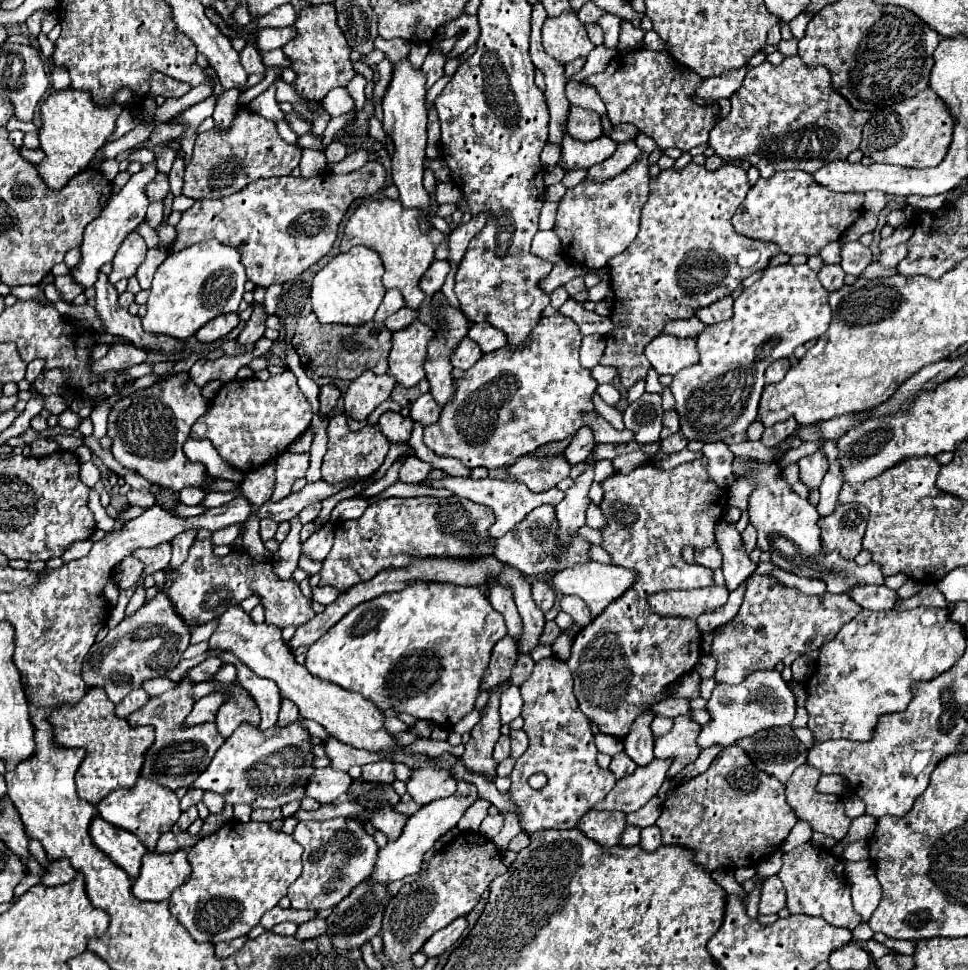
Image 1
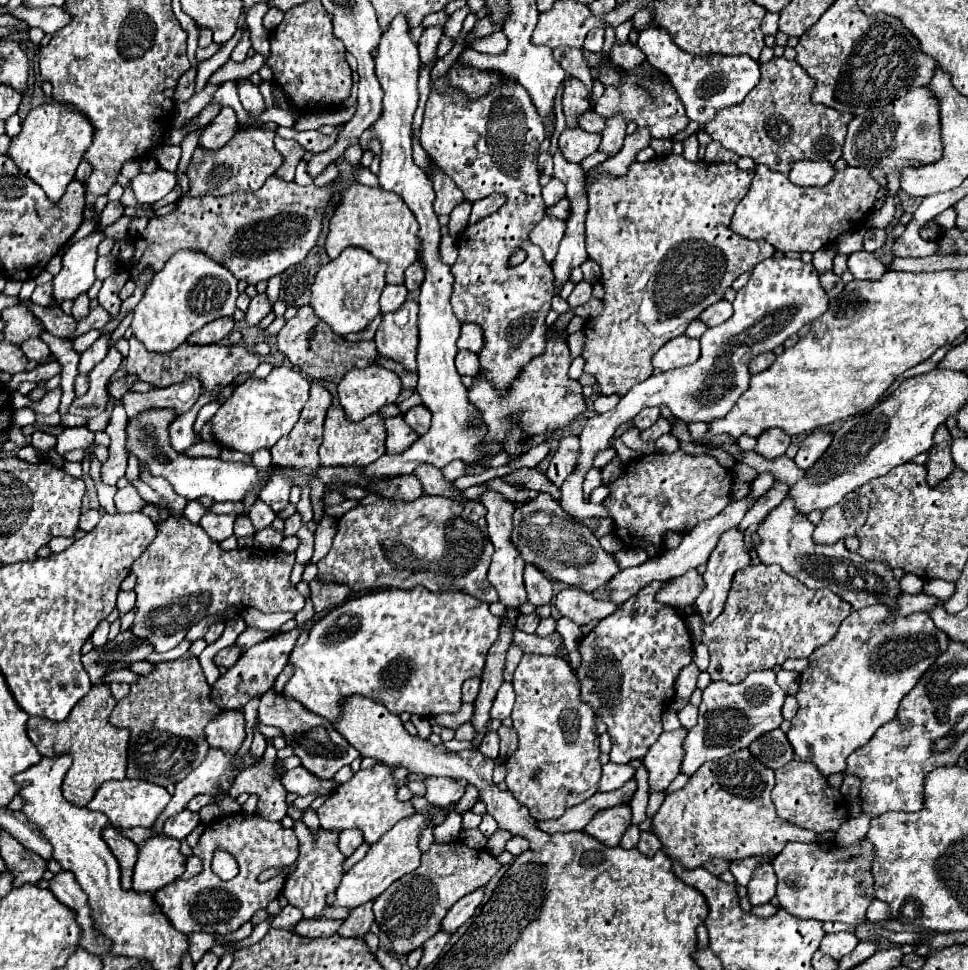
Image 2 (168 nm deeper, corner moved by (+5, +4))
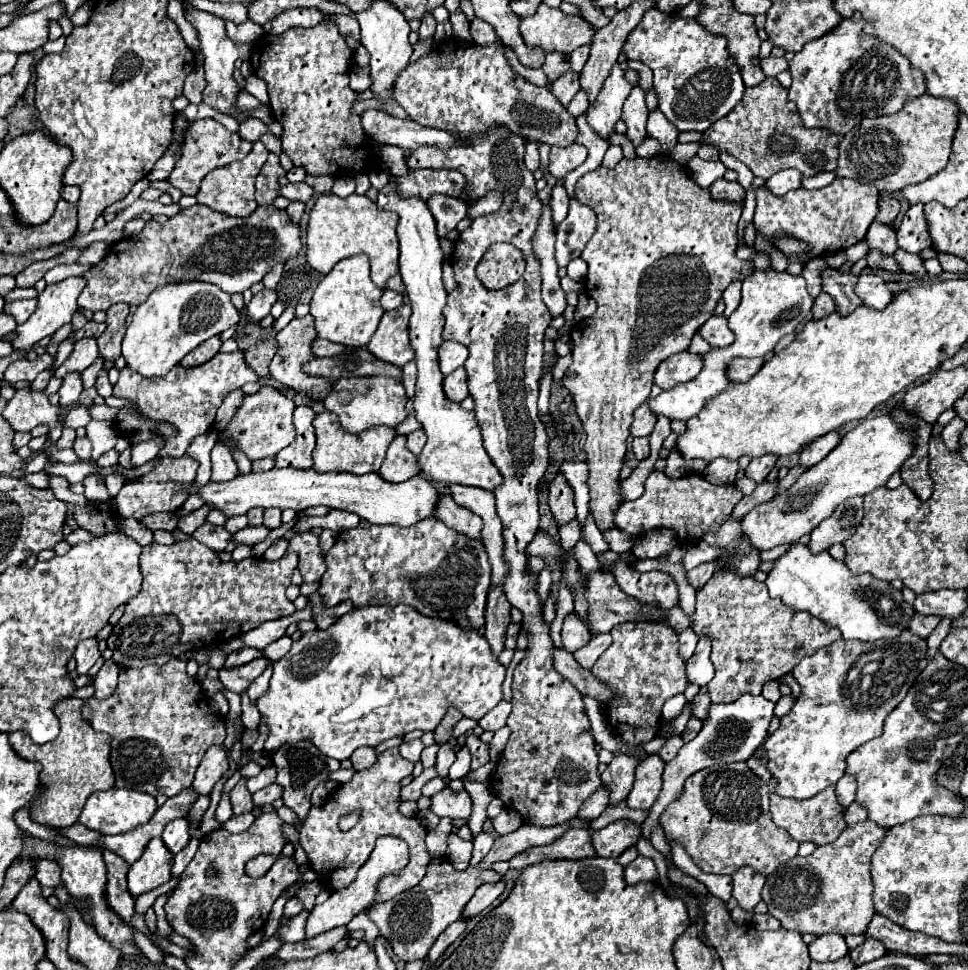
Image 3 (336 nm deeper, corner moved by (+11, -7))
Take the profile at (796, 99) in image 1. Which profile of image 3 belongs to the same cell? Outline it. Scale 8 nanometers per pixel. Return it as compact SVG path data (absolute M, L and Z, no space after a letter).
M766 77L756 87L746 87L742 103L734 107L724 119L718 119L702 133L706 143L724 149L742 161L756 177L770 179L776 171L794 167L802 175L812 177L822 171L834 171L838 159L838 135L830 131L808 129L802 125L796 105L788 99L788 89L778 83L776 77Z

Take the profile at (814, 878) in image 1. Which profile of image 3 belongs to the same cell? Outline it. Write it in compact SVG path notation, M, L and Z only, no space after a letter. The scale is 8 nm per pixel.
M872 821L844 829L830 845L818 847L810 857L794 857L766 877L762 901L784 929L812 935L864 933L872 915L870 857L884 837L884 827Z

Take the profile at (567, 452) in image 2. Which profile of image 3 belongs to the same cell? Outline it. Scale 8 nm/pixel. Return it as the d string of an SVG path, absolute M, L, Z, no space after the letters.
M558 473L548 487L548 503L550 503L552 515L558 521L558 525L564 525L576 517L574 489L570 487L570 483L566 481L562 473Z

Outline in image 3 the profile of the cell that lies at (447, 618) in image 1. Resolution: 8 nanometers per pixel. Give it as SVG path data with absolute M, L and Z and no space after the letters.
M396 605L396 607L362 607L362 609L352 609L350 613L342 615L334 625L330 625L326 631L314 629L304 633L298 641L292 643L292 649L278 661L274 661L274 673L270 679L270 689L264 697L258 699L256 707L258 711L268 719L268 729L270 735L264 743L264 751L272 753L276 751L280 745L284 743L296 743L300 739L308 739L312 743L316 743L316 747L328 755L334 757L338 761L344 761L352 755L352 751L356 747L362 745L370 745L376 747L378 743L394 737L394 735L404 735L410 733L414 729L422 729L422 731L434 731L438 727L438 723L442 721L442 717L446 715L446 709L450 705L458 707L462 711L464 717L470 719L482 719L492 707L496 707L502 701L502 683L504 683L504 675L506 669L498 663L498 659L490 653L490 645L488 641L478 633L478 631L470 631L460 627L456 621L450 619L440 619L440 617L426 617L420 615L414 607L408 605Z

